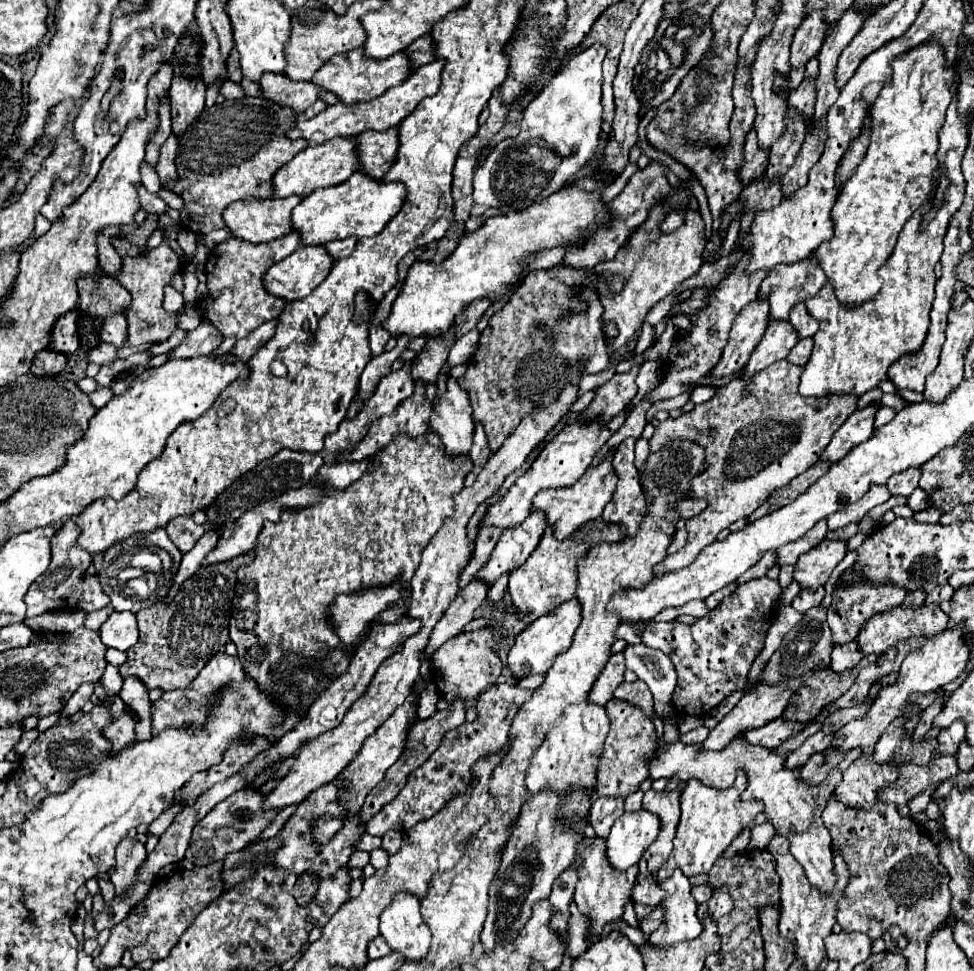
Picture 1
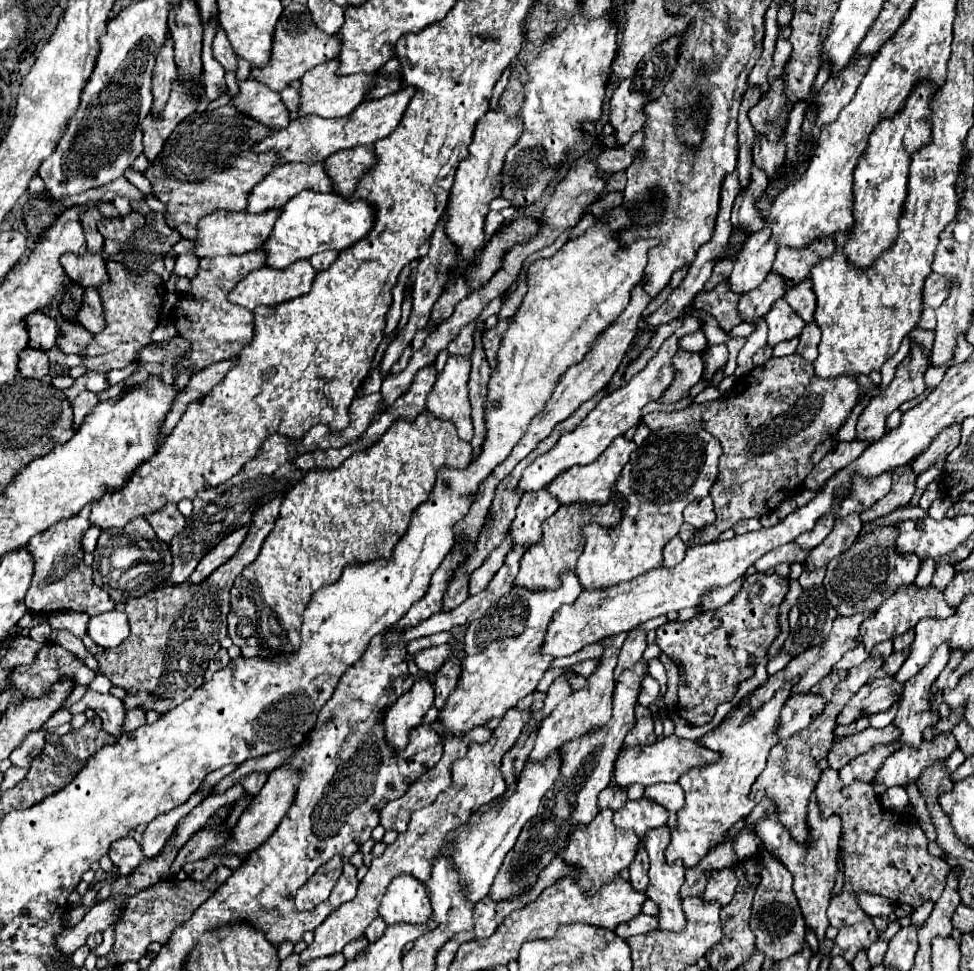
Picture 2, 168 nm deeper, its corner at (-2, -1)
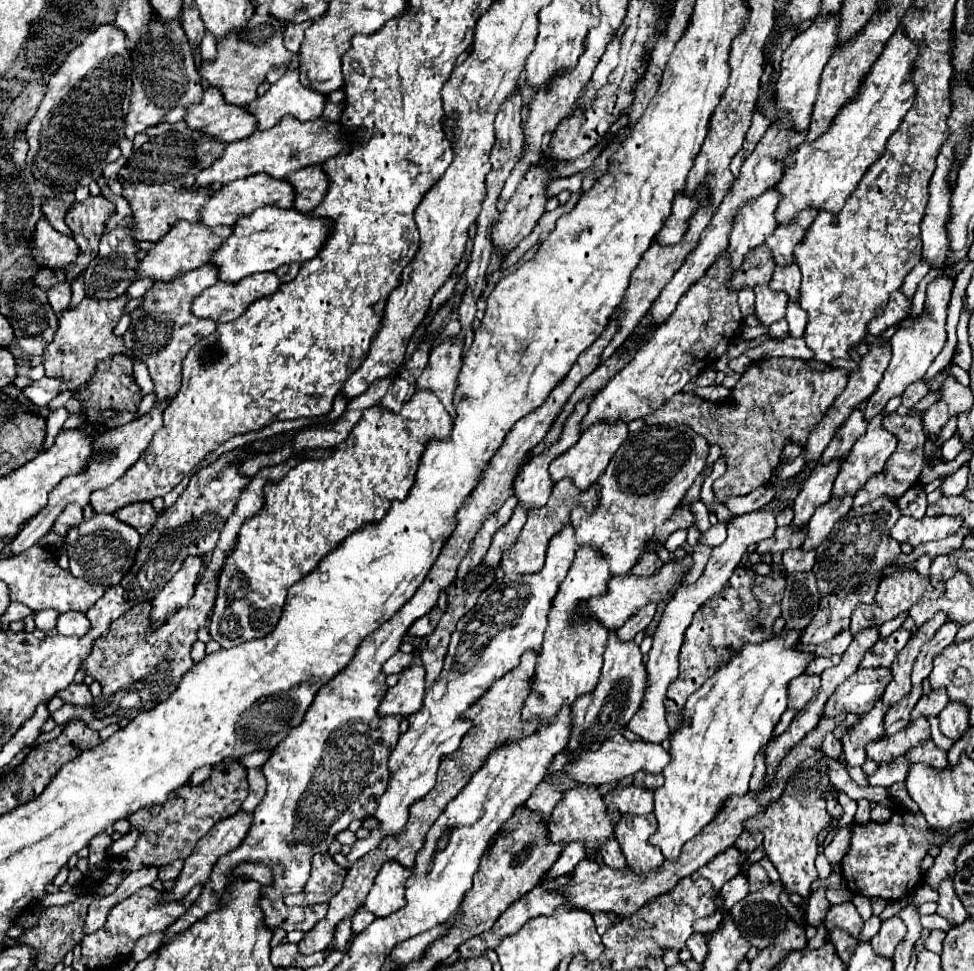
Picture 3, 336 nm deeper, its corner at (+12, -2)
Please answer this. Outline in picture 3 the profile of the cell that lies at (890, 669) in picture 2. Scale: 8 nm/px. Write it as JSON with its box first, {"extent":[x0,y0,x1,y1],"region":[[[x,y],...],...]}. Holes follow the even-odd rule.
{"extent":[861,629,911,667],"region":[[[897,629],[893,635],[889,635],[887,639],[881,639],[877,641],[877,645],[873,645],[863,661],[861,661],[861,667],[891,667],[891,663],[897,659],[899,655],[899,649],[905,647],[905,643],[911,639],[911,633],[905,631],[905,629]]]}

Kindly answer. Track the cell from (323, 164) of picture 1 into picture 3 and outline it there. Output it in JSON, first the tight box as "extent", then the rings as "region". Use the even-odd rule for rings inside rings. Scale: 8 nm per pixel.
{"extent":[201,173,295,227],"region":[[[265,173],[251,175],[245,179],[227,183],[219,191],[215,191],[213,197],[207,201],[205,209],[201,211],[201,223],[213,225],[213,227],[215,225],[235,225],[239,217],[247,217],[259,207],[277,205],[281,209],[289,209],[289,207],[293,207],[293,201],[295,201],[295,187],[289,181],[273,179],[273,177],[267,177]]]}

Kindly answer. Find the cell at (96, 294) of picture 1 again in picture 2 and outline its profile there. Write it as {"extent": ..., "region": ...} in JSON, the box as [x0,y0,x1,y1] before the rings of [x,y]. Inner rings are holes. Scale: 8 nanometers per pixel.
{"extent":[61,252,109,288],"region":[[[89,252],[79,254],[79,256],[75,256],[75,254],[63,254],[61,264],[63,264],[65,274],[73,282],[81,284],[83,288],[85,286],[99,288],[99,284],[105,284],[109,280],[107,272],[105,272],[105,260],[103,260],[101,254],[99,256],[89,254]]]}

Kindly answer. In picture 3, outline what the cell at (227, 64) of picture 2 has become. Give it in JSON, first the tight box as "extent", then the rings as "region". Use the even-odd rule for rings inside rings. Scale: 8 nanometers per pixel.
{"extent":[183,7,205,49],"region":[[[183,7],[183,29],[191,41],[191,47],[197,49],[199,47],[199,41],[203,41],[203,35],[205,35],[205,25],[197,13],[197,9],[189,9],[189,7]]]}

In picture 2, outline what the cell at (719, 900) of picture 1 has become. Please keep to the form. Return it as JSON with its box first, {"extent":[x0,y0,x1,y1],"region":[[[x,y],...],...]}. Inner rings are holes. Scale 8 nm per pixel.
{"extent":[703,866,737,906],"region":[[[733,866],[713,870],[709,880],[707,880],[707,888],[703,892],[703,900],[705,902],[717,900],[717,902],[721,902],[721,906],[725,906],[731,902],[735,886],[737,886],[737,876],[735,876]]]}

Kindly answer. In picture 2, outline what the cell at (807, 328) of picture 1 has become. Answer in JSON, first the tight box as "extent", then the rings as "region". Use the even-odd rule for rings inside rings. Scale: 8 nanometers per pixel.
{"extent":[785,278,815,322],"region":[[[811,278],[805,280],[803,284],[795,284],[795,288],[787,288],[785,290],[785,300],[791,304],[791,308],[805,320],[811,322],[813,320],[813,312],[815,312],[815,292],[811,288]]]}

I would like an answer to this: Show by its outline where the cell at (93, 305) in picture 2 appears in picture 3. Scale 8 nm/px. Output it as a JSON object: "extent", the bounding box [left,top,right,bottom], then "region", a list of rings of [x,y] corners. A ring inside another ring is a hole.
{"extent":[47,283,73,315],"region":[[[67,283],[55,285],[55,287],[47,293],[49,303],[51,303],[51,307],[53,307],[53,311],[55,311],[57,315],[61,315],[63,311],[69,309],[69,305],[71,305],[71,295],[73,295],[73,291],[71,291],[71,285],[67,285]]]}

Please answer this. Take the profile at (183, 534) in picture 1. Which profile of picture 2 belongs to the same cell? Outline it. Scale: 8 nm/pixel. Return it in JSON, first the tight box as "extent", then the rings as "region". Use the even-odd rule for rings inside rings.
{"extent":[145,504,185,542],"region":[[[165,504],[163,508],[159,508],[159,512],[151,512],[151,516],[145,516],[145,520],[153,526],[157,538],[163,542],[171,540],[185,526],[185,518],[175,504]]]}

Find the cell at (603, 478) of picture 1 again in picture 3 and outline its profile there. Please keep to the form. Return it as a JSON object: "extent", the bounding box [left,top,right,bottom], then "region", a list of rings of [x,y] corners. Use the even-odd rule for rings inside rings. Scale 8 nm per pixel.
{"extent":[549,425,627,491],"region":[[[593,425],[593,427],[589,427],[585,433],[581,433],[579,441],[571,449],[567,449],[561,457],[557,457],[551,463],[551,467],[549,467],[551,481],[557,483],[561,479],[571,479],[577,489],[587,491],[601,477],[601,473],[605,473],[613,453],[619,449],[619,445],[625,441],[625,437],[627,437],[627,425]]]}

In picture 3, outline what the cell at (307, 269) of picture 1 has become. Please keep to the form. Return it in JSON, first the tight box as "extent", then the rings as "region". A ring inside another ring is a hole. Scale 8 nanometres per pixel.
{"extent":[193,273,281,323],"region":[[[255,273],[237,283],[217,281],[205,289],[193,301],[193,313],[197,317],[211,317],[219,323],[237,319],[253,301],[273,295],[281,287],[281,279],[275,273]]]}

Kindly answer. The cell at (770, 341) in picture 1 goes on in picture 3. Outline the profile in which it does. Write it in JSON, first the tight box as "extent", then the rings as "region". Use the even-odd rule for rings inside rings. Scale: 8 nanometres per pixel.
{"extent":[755,287,789,327],"region":[[[757,287],[755,295],[755,317],[763,327],[769,327],[785,317],[785,309],[789,303],[789,297],[785,297],[785,293],[771,291],[769,287]]]}

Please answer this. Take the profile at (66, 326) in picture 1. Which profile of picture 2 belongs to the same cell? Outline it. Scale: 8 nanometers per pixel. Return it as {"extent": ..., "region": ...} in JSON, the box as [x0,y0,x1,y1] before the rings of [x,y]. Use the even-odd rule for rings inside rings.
{"extent":[27,312,59,350],"region":[[[33,312],[31,316],[27,316],[27,334],[29,334],[29,348],[49,350],[55,346],[59,328],[53,318],[41,312]]]}

